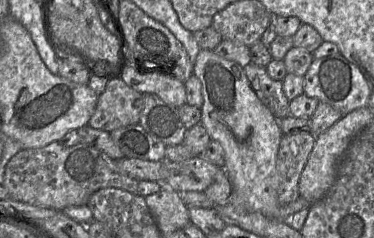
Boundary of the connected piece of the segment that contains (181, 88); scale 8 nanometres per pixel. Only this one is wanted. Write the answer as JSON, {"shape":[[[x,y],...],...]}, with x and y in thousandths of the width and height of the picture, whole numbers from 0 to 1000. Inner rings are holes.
{"shape":[[[342,231],[342,265],[326,332],[358,378],[382,391],[417,395],[441,429],[479,454],[500,433],[495,349],[457,311],[385,303],[361,269],[358,239]]]}

